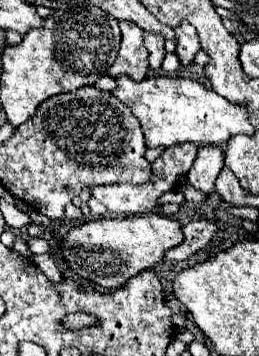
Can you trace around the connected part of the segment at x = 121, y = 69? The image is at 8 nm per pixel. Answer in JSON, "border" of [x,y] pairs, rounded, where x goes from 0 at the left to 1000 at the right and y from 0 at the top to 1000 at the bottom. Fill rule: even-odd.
{"border":[[[467,59],[467,121],[452,171],[421,194],[421,216],[498,211],[521,228],[552,228],[575,199],[568,138],[552,132],[552,81],[506,59]]]}

